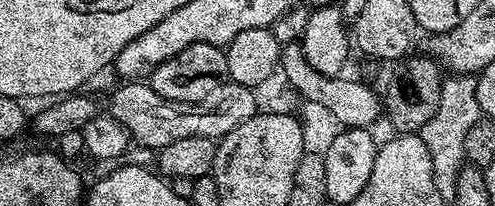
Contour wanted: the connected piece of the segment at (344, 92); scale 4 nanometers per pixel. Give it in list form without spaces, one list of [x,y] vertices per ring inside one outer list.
[[[300,42],[287,43],[280,48],[280,72],[286,84],[303,101],[321,105],[329,117],[331,115],[340,121],[338,123],[340,126],[365,129],[374,126],[374,121],[382,116],[383,103],[380,94],[378,97],[369,86],[359,81],[345,79],[346,76],[331,77],[314,70],[309,61],[305,59]]]

